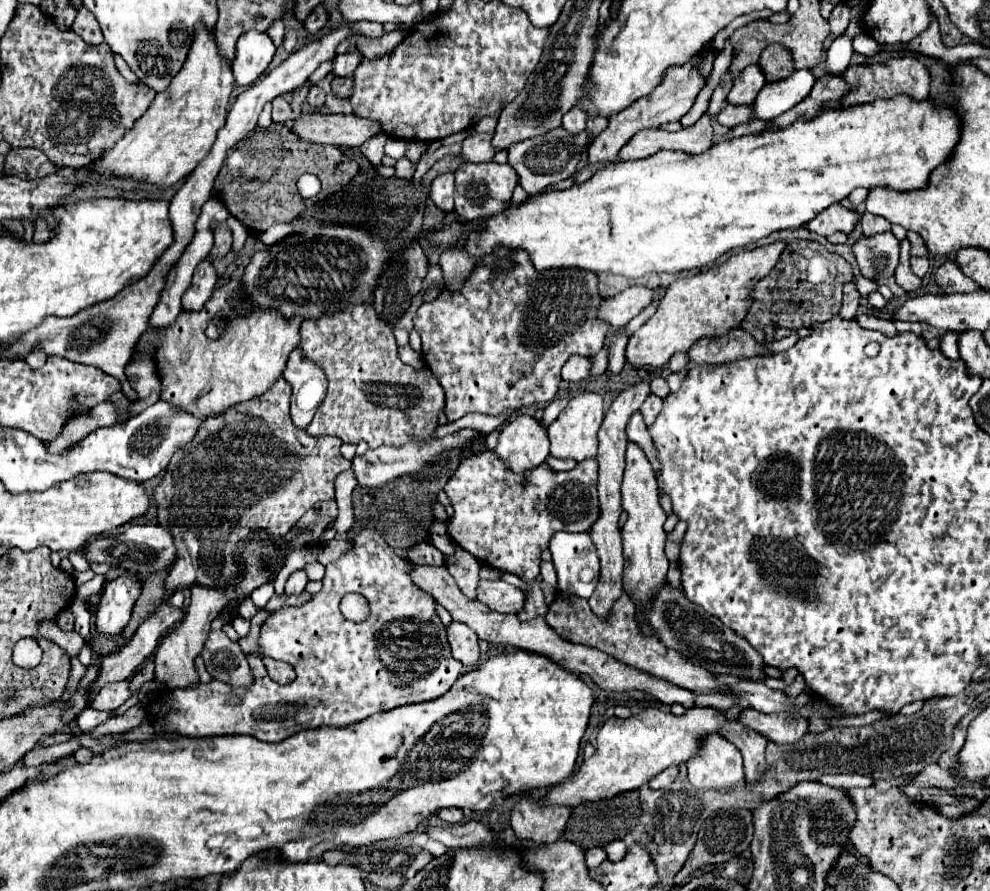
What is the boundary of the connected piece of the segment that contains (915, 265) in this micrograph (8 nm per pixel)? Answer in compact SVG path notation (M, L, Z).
M929 255L923 257L911 257L910 258L911 269L917 277L923 277L930 269Z

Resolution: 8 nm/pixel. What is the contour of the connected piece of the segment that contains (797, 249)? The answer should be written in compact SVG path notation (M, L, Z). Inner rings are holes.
M791 241L785 245L777 265L753 289L751 307L741 323L759 343L779 341L801 327L829 321L839 315L843 285L853 279L851 265L837 253L829 253L817 241Z

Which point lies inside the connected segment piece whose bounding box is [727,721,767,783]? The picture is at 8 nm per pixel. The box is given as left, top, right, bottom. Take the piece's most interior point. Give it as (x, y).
(752, 747)

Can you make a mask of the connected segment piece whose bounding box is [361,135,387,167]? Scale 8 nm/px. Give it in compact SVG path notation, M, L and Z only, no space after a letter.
M379 135L377 139L369 139L363 147L361 147L361 153L373 163L373 167L379 167L381 159L383 159L383 145L385 145L387 137L385 135Z

